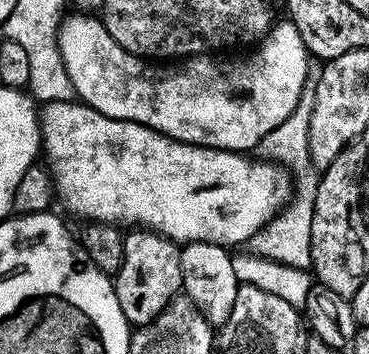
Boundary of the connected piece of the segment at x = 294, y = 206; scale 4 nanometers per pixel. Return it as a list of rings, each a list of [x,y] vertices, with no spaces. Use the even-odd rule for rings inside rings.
[[[306,85],[300,94],[298,105],[278,125],[262,137],[258,148],[261,160],[277,164],[292,177],[294,194],[287,207],[264,225],[264,228],[253,239],[248,240],[249,252],[263,259],[278,261],[282,265],[290,265],[294,269],[308,271],[312,266],[310,257],[310,225],[314,217],[314,197],[318,193],[321,172],[310,157],[310,115],[314,113],[315,86]]]

